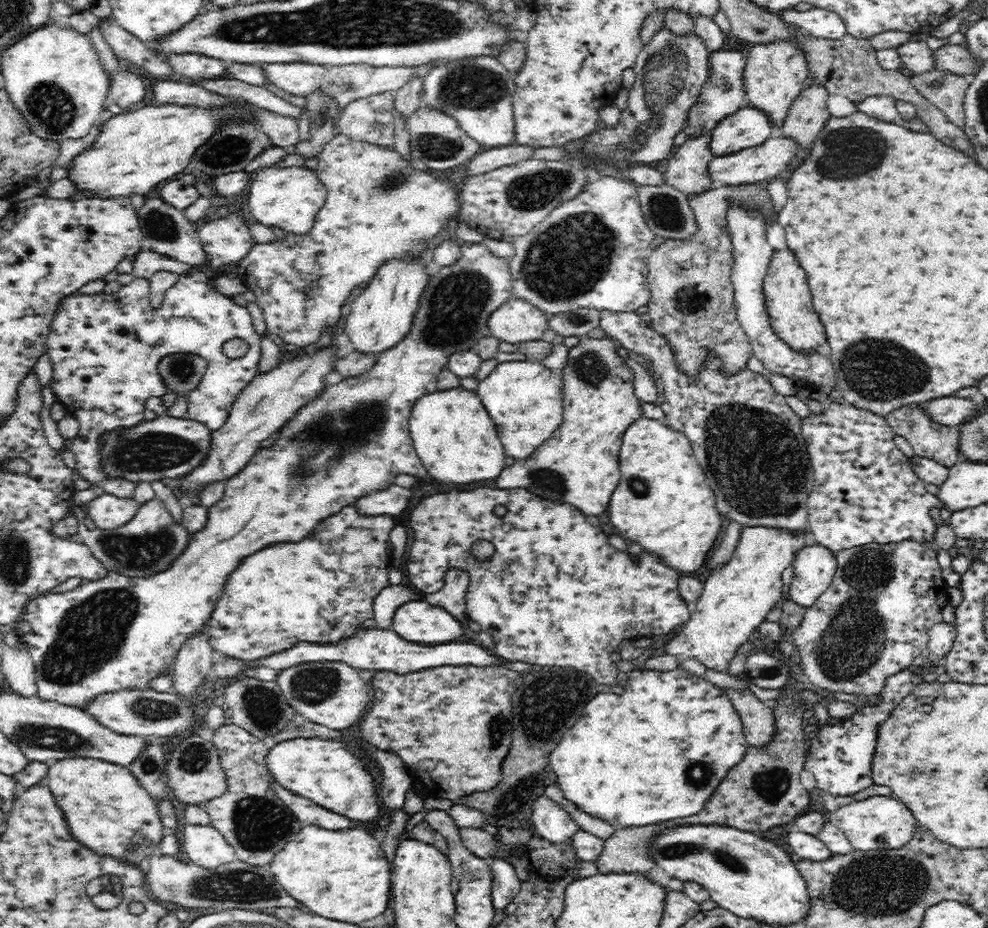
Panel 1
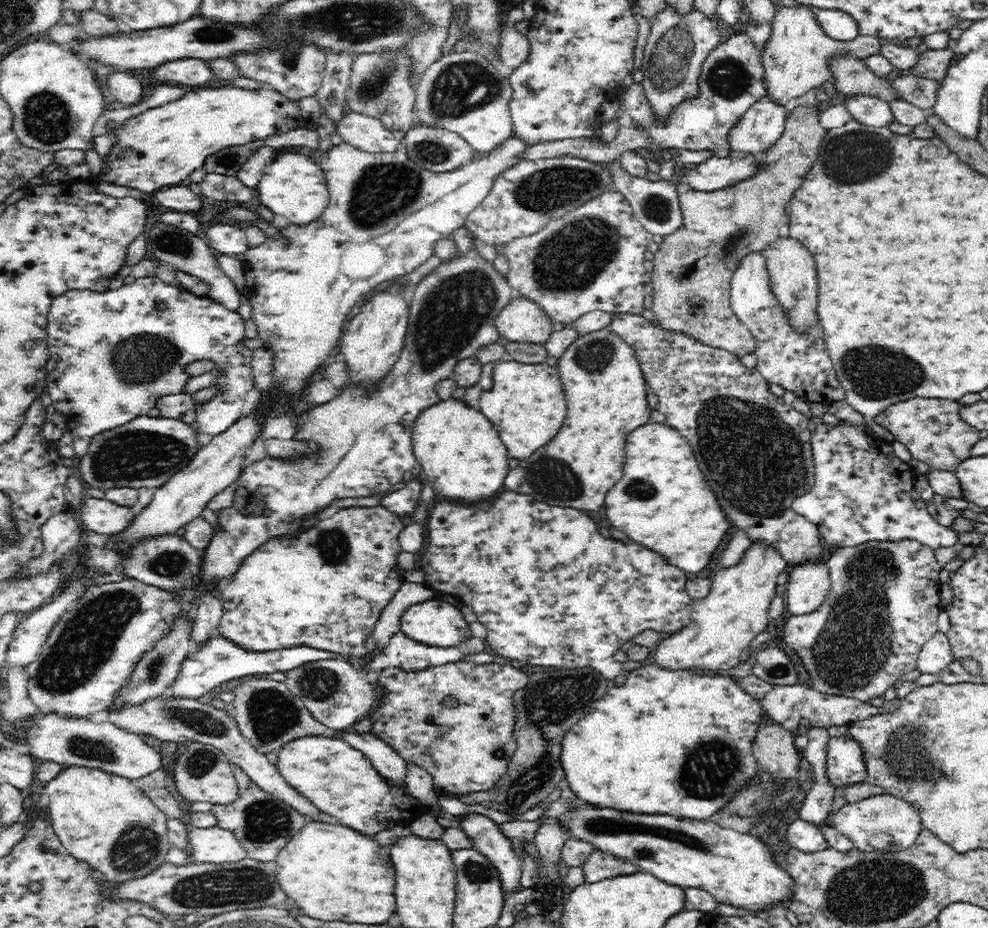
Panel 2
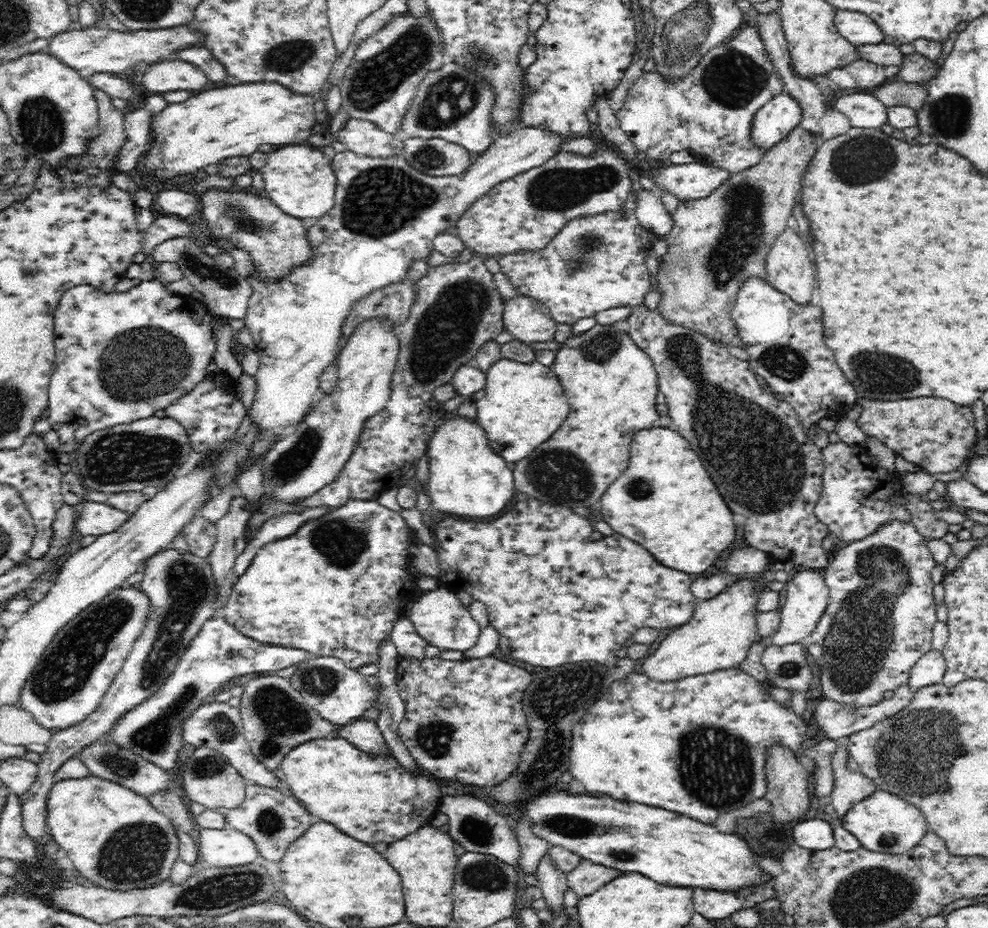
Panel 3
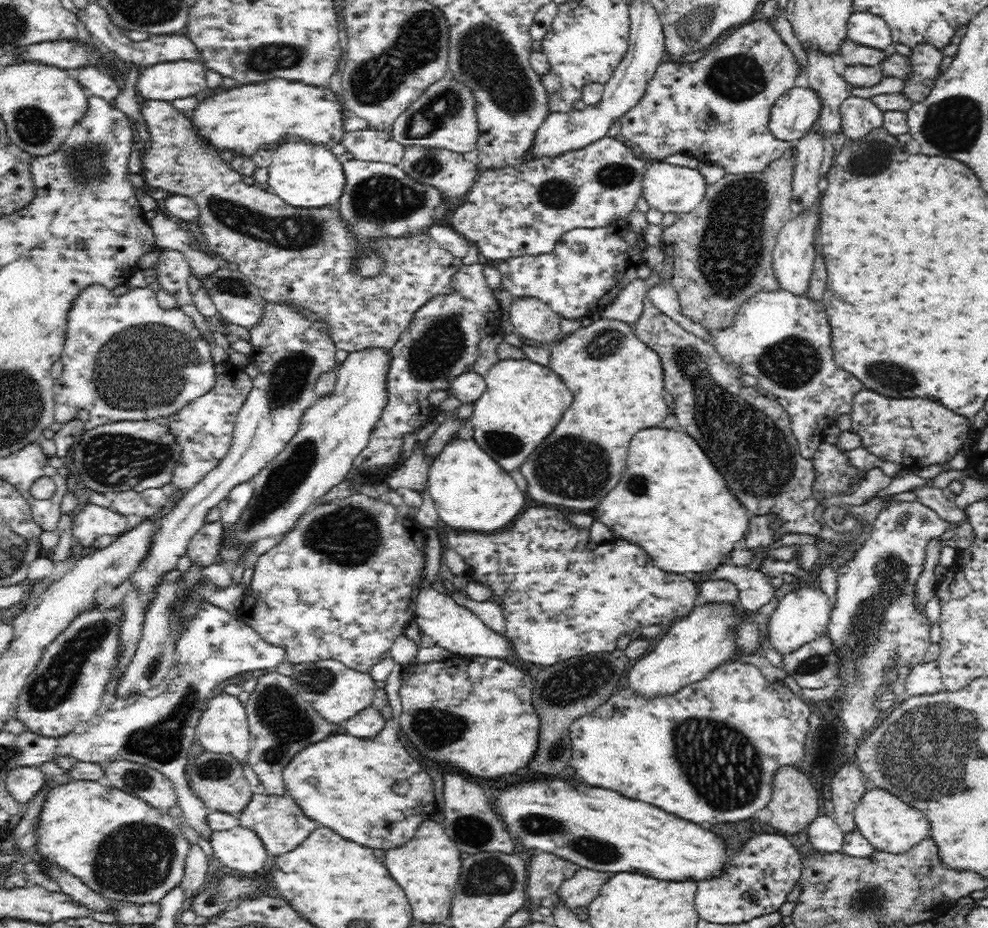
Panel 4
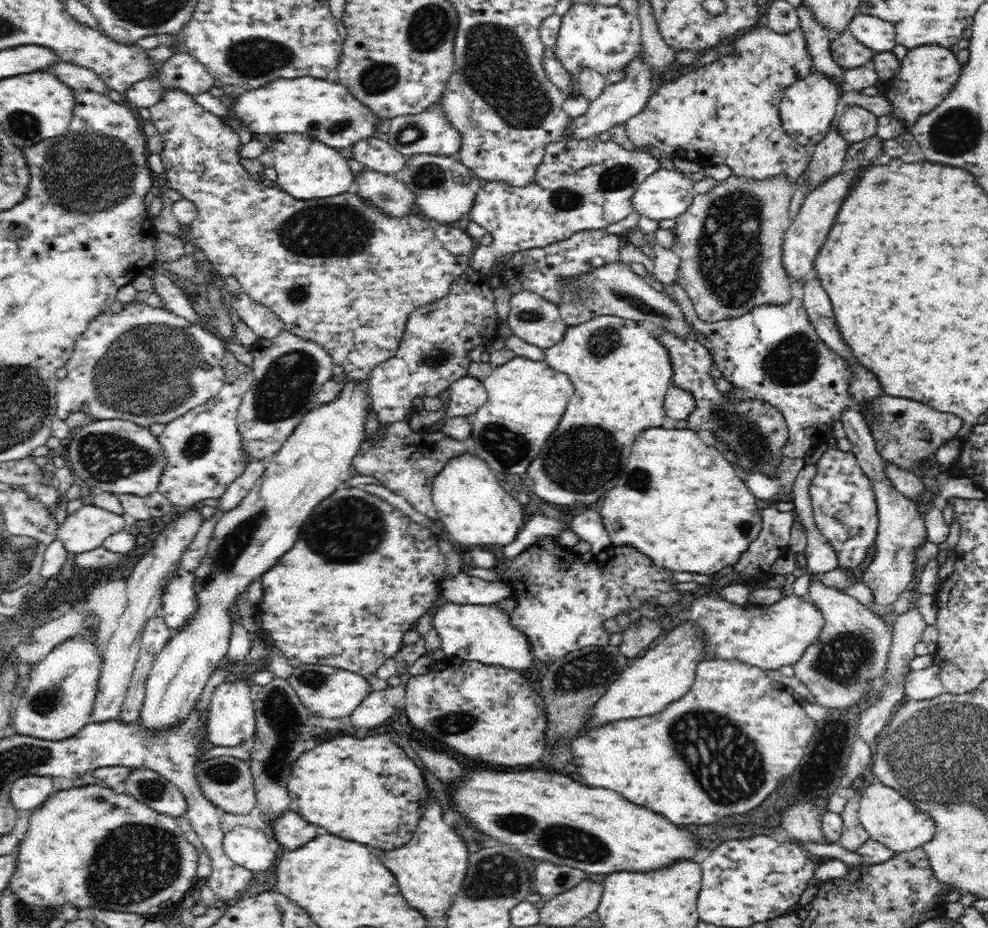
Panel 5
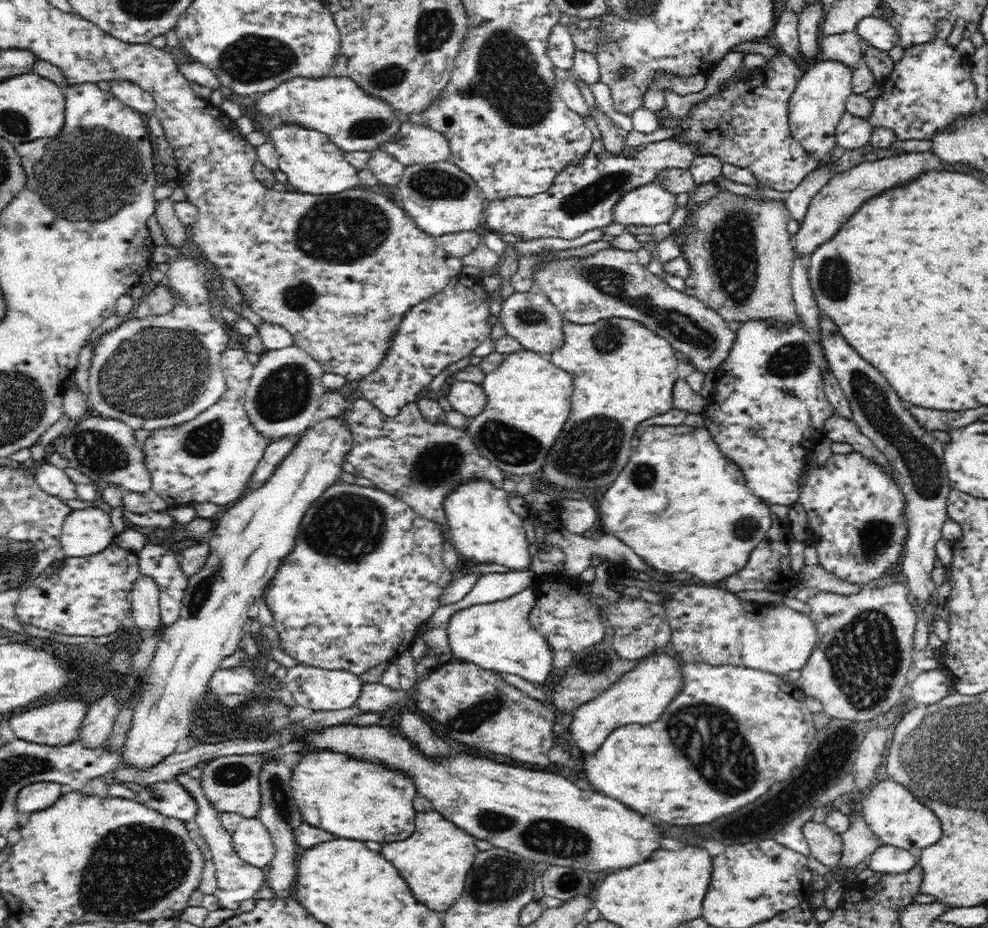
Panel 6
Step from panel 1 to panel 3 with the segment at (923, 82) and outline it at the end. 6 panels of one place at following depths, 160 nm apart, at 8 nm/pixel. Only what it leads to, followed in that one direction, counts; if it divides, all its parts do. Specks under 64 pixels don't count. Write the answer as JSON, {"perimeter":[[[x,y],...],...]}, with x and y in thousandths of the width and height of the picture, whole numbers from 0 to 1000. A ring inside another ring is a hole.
{"perimeter":[[[902,85],[891,92],[889,97],[883,101],[898,116],[917,114],[928,120],[935,114],[939,98],[938,94],[934,94],[932,89]]]}

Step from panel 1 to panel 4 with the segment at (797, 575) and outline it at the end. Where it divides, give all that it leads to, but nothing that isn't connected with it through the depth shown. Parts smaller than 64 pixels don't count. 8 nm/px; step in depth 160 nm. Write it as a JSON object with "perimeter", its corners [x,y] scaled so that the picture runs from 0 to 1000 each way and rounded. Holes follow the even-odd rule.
{"perimeter":[[[810,627],[804,637],[796,640],[787,649],[785,657],[779,662],[777,670],[777,692],[789,706],[805,703],[808,698],[826,690],[838,673],[841,666],[841,645],[830,635],[827,629],[820,630]]]}

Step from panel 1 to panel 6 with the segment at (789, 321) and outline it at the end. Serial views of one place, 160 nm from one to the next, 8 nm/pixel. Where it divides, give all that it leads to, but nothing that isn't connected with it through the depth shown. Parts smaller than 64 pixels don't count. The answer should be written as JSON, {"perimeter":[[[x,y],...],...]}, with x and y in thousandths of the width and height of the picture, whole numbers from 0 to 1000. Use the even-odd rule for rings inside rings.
{"perimeter":[[[941,163],[915,165],[871,176],[858,184],[846,186],[822,212],[818,228],[809,241],[808,250],[802,254],[805,274],[817,281],[821,272],[838,261],[852,246],[852,241],[870,224],[870,220],[874,220],[883,211],[889,211],[891,207],[895,207],[895,203],[903,203],[903,198],[915,198],[915,194],[923,194],[923,190],[931,190],[931,185],[962,183],[962,179],[953,177],[951,169],[947,169]]]}

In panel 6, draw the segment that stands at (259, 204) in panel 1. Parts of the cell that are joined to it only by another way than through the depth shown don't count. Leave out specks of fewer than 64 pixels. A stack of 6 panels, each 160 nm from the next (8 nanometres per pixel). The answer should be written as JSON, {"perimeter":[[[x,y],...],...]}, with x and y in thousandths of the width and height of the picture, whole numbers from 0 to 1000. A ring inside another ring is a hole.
{"perimeter":[[[285,134],[273,142],[271,151],[282,166],[282,183],[291,191],[291,202],[305,208],[327,210],[356,205],[365,199],[363,184],[350,173],[332,147],[300,134]]]}

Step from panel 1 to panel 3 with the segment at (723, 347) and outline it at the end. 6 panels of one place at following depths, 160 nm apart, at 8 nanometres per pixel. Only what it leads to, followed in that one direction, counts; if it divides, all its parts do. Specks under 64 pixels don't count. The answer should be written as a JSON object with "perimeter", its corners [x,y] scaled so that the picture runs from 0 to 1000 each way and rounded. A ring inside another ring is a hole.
{"perimeter":[[[809,135],[788,155],[776,161],[766,179],[757,181],[749,186],[741,186],[741,190],[739,190],[737,195],[733,195],[723,207],[720,207],[713,213],[706,213],[706,216],[688,216],[686,218],[684,228],[680,232],[681,245],[676,252],[668,255],[669,258],[672,258],[672,261],[674,261],[677,267],[675,273],[668,278],[666,293],[664,295],[665,303],[667,304],[666,310],[668,311],[668,316],[670,316],[670,323],[668,323],[665,334],[668,335],[670,342],[680,346],[680,348],[706,357],[712,361],[717,362],[717,364],[719,364],[721,369],[725,369],[725,371],[735,370],[751,375],[756,373],[756,371],[752,371],[752,367],[748,366],[748,363],[745,361],[746,353],[744,352],[744,346],[740,343],[740,334],[741,331],[743,331],[743,323],[745,323],[746,315],[749,313],[749,308],[753,306],[753,302],[763,300],[763,297],[765,300],[770,300],[771,302],[776,302],[775,278],[777,272],[781,268],[781,263],[784,263],[785,256],[788,252],[798,244],[798,235],[802,233],[802,226],[804,220],[806,220],[806,211],[808,211],[808,205],[811,203],[813,190],[817,184],[817,179],[820,177],[819,175],[823,171],[823,168],[827,163],[829,154],[830,151],[827,150],[826,147],[822,145],[822,143],[818,143],[818,140]]]}

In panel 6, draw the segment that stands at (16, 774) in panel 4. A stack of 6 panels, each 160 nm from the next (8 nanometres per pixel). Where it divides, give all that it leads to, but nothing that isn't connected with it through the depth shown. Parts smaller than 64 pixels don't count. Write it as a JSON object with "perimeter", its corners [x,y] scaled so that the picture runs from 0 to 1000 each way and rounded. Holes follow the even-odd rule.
{"perimeter":[[[38,843],[26,847],[18,853],[16,871],[19,875],[41,874],[58,863],[61,855],[61,845]]]}

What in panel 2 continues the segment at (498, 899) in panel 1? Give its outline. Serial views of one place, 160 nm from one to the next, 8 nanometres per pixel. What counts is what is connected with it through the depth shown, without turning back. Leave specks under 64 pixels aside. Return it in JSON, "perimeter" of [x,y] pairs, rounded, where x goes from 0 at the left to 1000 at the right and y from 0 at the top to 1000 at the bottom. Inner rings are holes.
{"perimeter":[[[476,876],[465,879],[465,893],[477,905],[477,914],[494,923],[496,930],[506,940],[506,957],[510,963],[528,959],[526,944],[529,927],[520,917],[518,906],[506,894],[506,891],[490,877]]]}

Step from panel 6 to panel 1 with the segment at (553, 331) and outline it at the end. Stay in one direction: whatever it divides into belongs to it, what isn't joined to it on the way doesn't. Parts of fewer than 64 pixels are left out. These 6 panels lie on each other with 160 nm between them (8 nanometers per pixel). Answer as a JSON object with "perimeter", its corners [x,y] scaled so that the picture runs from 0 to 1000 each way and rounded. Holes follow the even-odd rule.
{"perimeter":[[[521,319],[507,328],[506,332],[503,332],[496,338],[493,350],[495,361],[522,372],[527,369],[549,366],[550,358],[556,355],[555,341],[550,335],[534,324],[522,321]]]}

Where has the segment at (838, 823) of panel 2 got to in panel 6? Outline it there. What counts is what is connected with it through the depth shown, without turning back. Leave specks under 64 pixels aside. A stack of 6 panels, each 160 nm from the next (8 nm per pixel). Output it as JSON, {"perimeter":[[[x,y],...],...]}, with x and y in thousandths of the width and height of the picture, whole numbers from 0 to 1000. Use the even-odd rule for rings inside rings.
{"perimeter":[[[902,841],[891,842],[865,862],[879,891],[895,911],[931,918],[939,911],[947,909],[953,901],[951,883],[919,851],[919,848]]]}

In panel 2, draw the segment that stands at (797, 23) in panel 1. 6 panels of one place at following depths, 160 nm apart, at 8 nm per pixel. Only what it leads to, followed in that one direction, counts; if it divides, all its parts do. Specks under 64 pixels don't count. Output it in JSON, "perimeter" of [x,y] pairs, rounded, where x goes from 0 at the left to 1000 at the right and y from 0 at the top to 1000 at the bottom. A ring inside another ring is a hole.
{"perimeter":[[[824,8],[823,12],[826,24],[838,40],[847,44],[861,44],[871,38],[868,25],[858,14],[828,8]]]}

